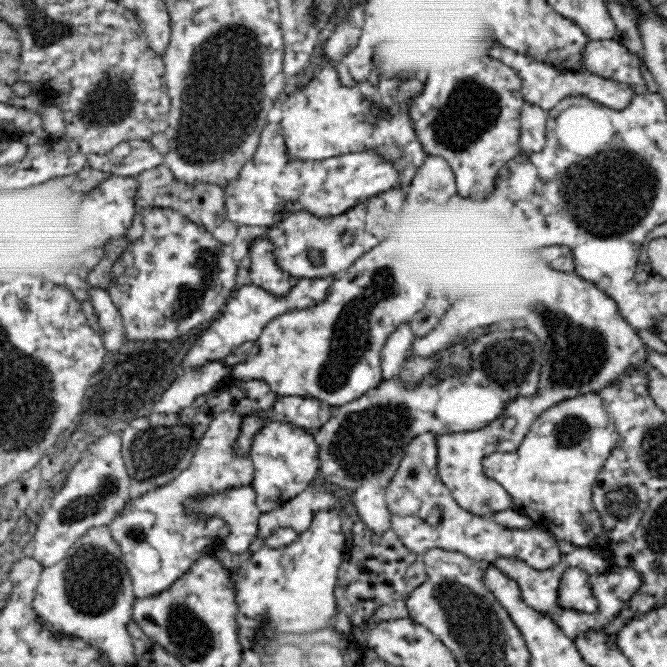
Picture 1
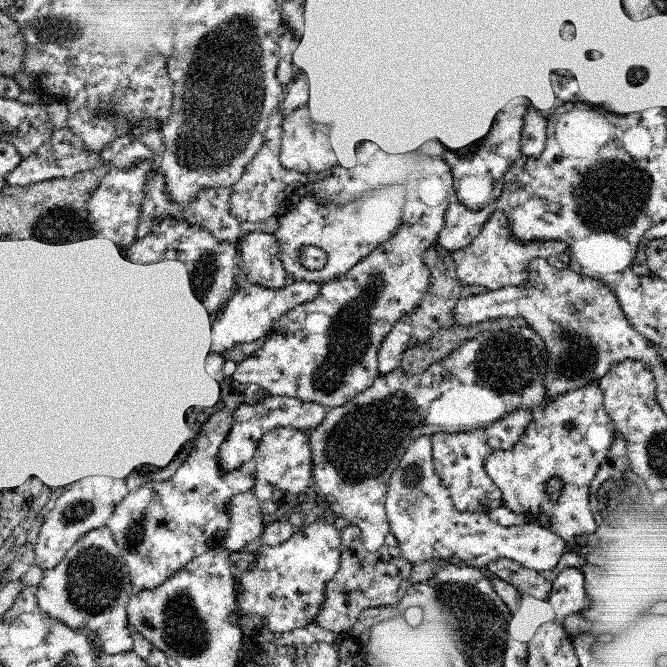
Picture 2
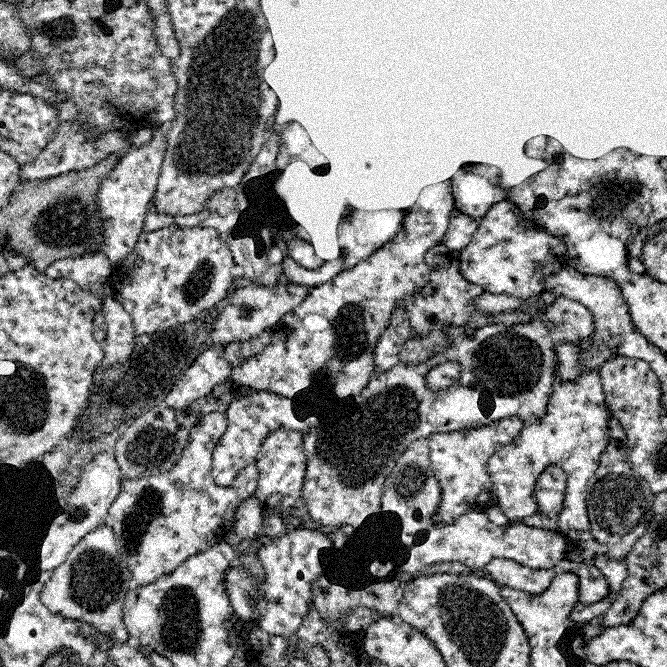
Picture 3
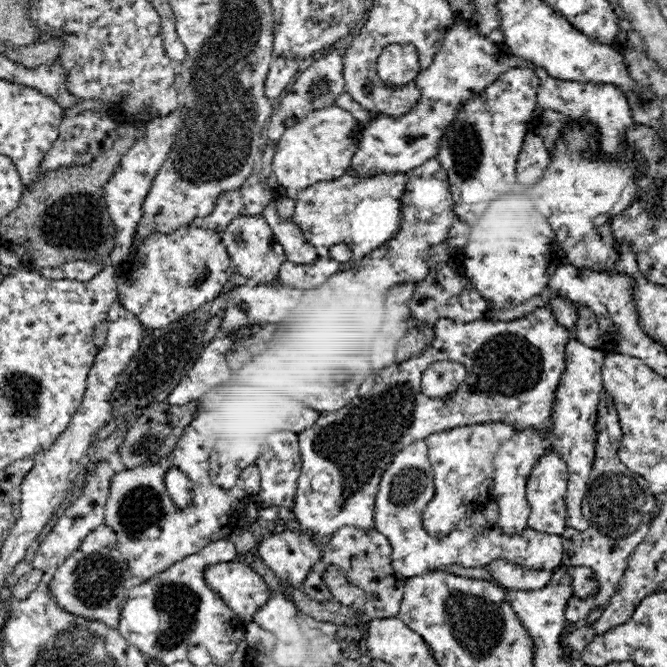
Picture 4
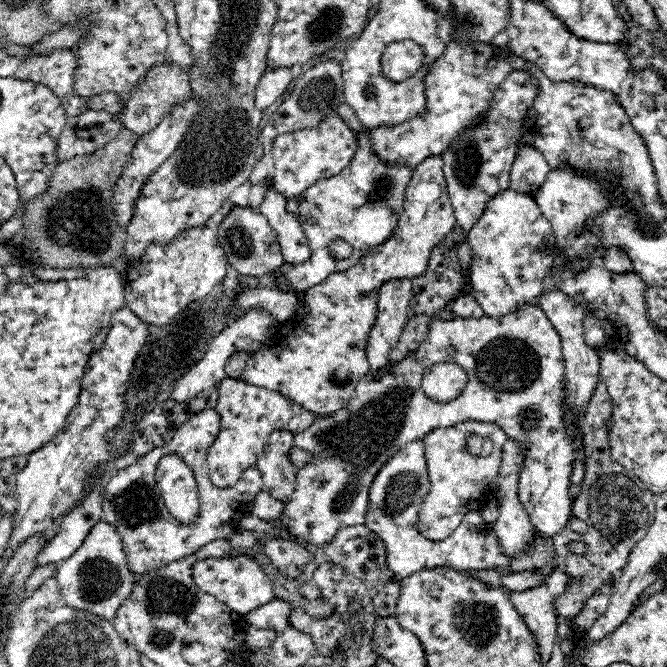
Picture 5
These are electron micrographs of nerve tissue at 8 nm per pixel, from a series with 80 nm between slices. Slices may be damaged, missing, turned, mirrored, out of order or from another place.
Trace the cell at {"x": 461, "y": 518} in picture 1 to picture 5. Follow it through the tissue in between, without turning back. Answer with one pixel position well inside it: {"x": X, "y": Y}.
{"x": 400, "y": 487}

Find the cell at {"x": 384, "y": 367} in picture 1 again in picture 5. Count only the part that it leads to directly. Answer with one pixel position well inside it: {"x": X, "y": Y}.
{"x": 395, "y": 297}

